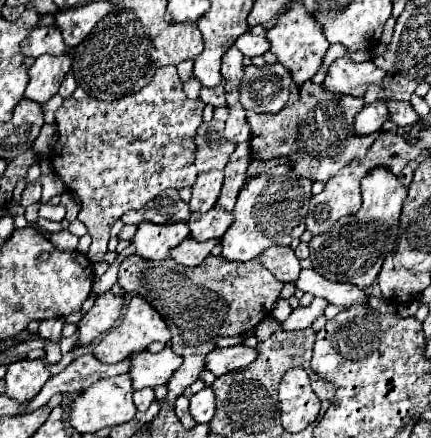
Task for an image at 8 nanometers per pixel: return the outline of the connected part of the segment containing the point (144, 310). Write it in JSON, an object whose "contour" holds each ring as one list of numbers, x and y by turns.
{"contour":[[135,295,129,305,125,307,125,317,121,319,121,323,117,327,113,327,111,331,107,331,103,335,103,339,95,345,95,357,103,363,117,363,117,361,123,361,127,355,131,353,137,353,137,351,145,351,149,343,153,341,159,341,159,343,167,343,171,339,171,333,167,329,167,323,163,321,163,317,151,309,151,305]]}

